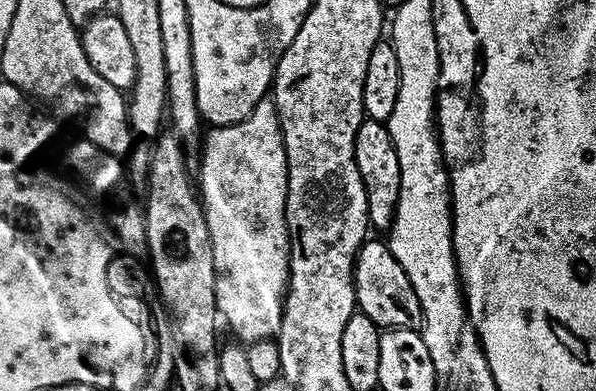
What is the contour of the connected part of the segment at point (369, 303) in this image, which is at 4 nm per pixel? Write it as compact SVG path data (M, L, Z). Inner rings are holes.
M366 239L353 264L353 285L355 286L357 308L382 329L400 327L419 330L423 322L422 307L416 297L415 288L404 273L399 262L389 250L386 241Z

